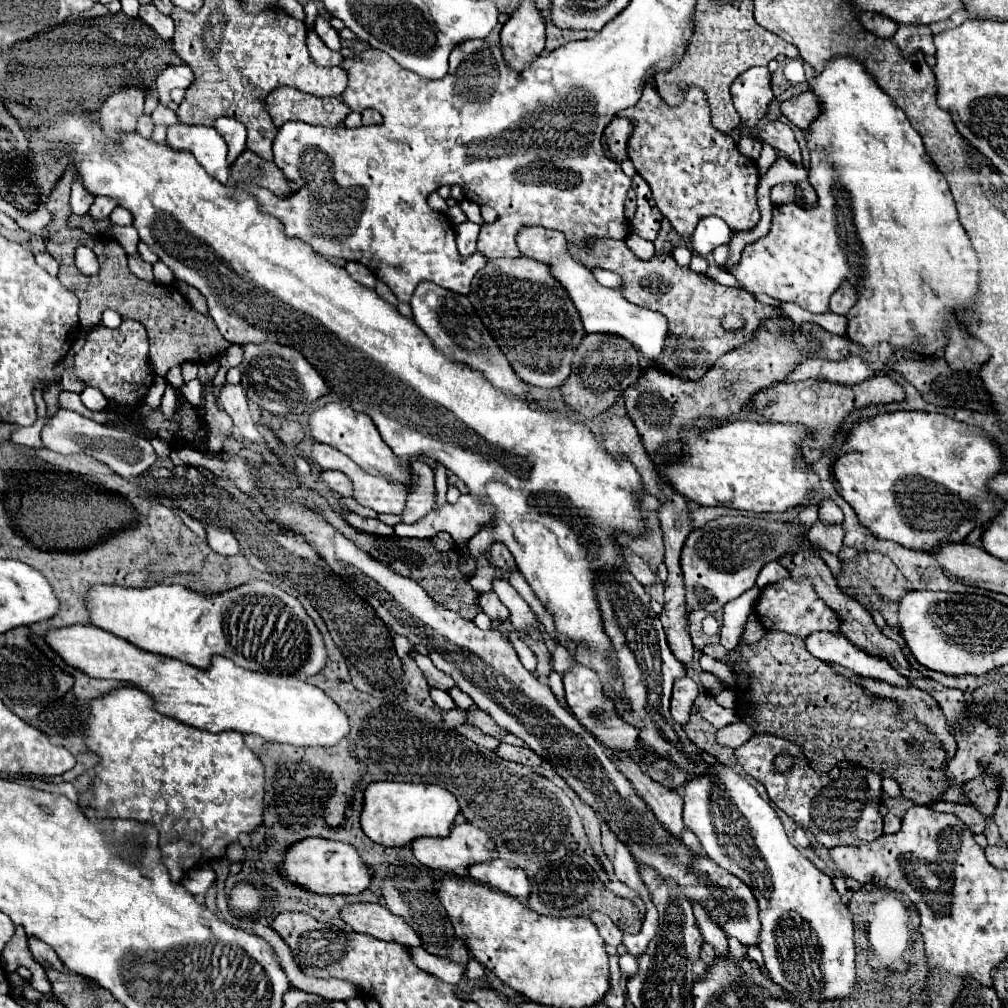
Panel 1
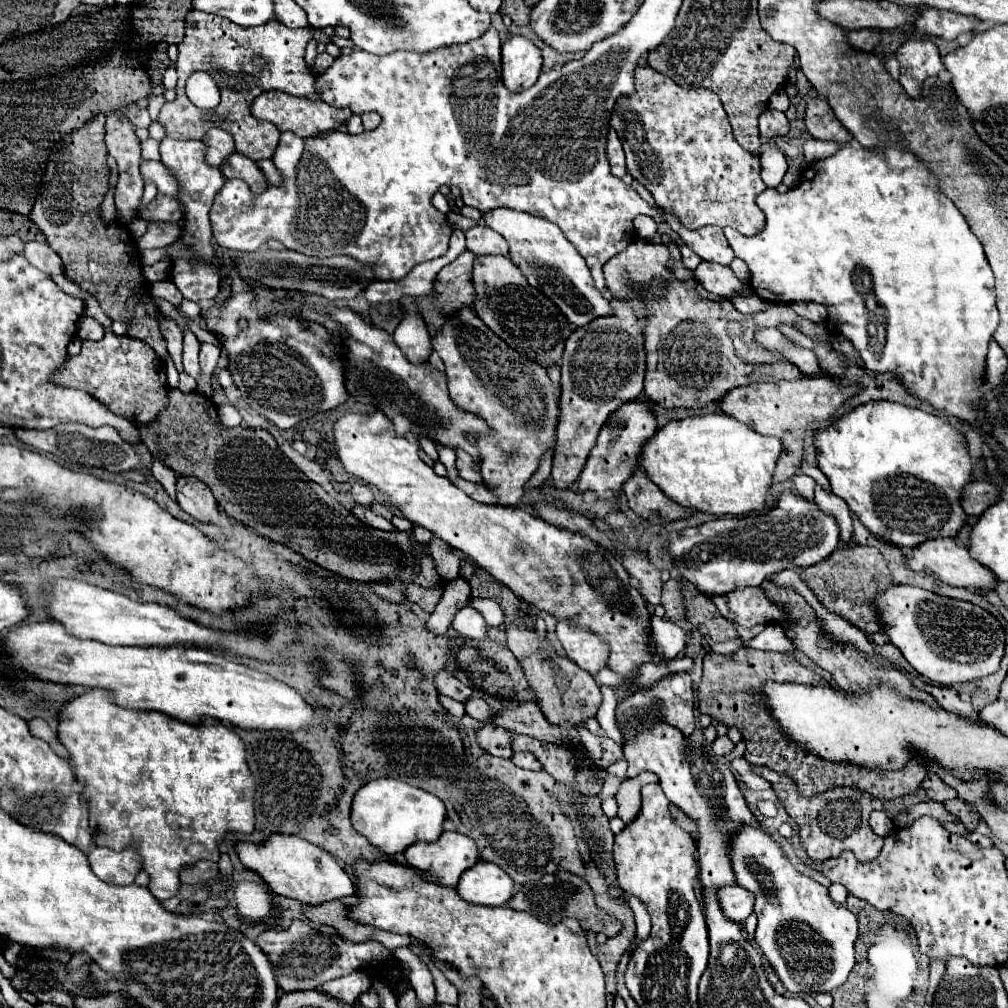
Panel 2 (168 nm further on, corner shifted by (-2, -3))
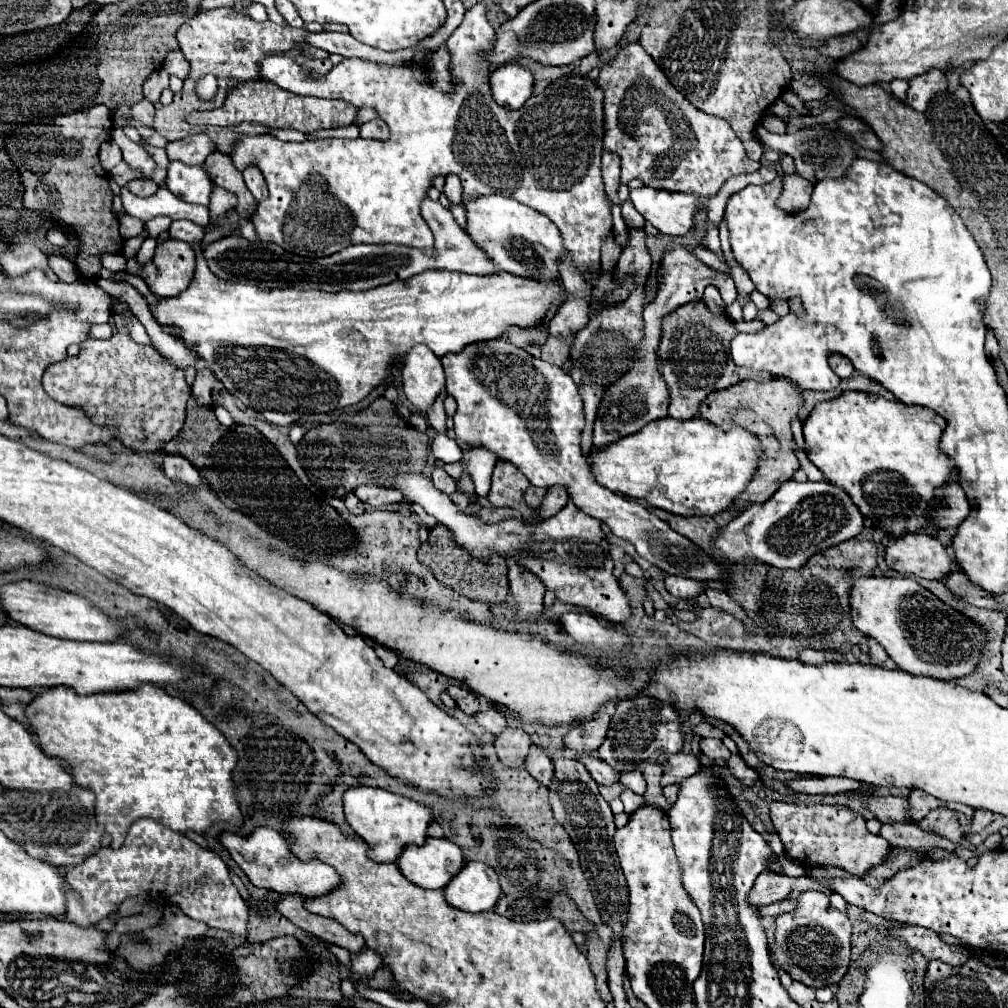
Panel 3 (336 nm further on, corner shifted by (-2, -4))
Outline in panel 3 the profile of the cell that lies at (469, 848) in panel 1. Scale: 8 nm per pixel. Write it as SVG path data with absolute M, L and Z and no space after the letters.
M426 838L424 846L408 846L396 866L420 888L444 888L464 866L462 850L446 838Z

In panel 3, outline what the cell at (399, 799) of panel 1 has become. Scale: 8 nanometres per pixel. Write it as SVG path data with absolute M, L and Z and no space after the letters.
M358 786L344 792L344 814L350 828L368 844L368 858L376 862L396 862L404 846L422 846L426 840L426 828L432 822L432 812L418 802L368 786Z

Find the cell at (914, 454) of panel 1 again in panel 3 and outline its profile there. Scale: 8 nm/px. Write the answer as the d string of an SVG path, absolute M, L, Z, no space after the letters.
M852 390L852 392L840 394L838 398L832 398L832 400L826 400L826 402L818 402L814 406L814 410L810 412L810 416L804 422L804 442L806 442L806 454L808 454L810 462L824 474L824 478L828 482L844 488L850 494L852 502L860 508L860 512L868 520L872 520L872 524L876 528L882 528L884 532L888 532L894 538L900 538L900 536L904 536L908 532L920 532L922 528L926 528L928 532L934 530L934 524L930 522L930 514L934 512L934 494L932 492L934 492L934 488L944 486L946 480L948 480L948 476L952 474L952 466L948 464L948 456L942 454L940 448L938 448L938 442L940 442L940 436L942 436L944 428L946 428L946 420L942 416L938 416L936 412L924 408L924 406L906 406L902 402L896 402L896 400L886 400L884 396L878 396L878 394L868 394L868 392L856 392L856 390Z

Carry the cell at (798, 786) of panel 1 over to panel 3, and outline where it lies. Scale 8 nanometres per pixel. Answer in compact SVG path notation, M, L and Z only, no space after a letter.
M772 802L770 818L774 830L780 834L784 854L802 862L804 868L838 866L854 876L864 876L868 868L882 864L890 852L888 842L882 836L866 830L866 820L846 806L806 806L798 802Z

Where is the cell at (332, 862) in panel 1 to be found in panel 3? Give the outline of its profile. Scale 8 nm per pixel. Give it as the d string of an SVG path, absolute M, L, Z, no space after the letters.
M256 828L248 836L222 832L218 836L218 842L230 852L232 860L244 870L244 874L256 888L274 890L278 894L300 894L304 898L314 898L314 896L322 896L322 894L334 890L340 884L340 876L332 866L328 866L320 860L300 862L296 856L292 856L290 842L286 838L282 838L282 834L278 830Z

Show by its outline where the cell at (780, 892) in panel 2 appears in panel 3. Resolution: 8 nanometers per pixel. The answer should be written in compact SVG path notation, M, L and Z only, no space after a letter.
M804 892L798 896L798 908L794 912L776 918L776 966L810 988L838 984L850 964L850 934L852 922L844 912L830 906L824 892Z

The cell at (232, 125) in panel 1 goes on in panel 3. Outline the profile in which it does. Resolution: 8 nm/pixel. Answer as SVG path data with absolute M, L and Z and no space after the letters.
M196 134L176 142L168 142L166 152L170 160L180 160L190 166L202 166L208 154L214 152L214 144L206 134Z

